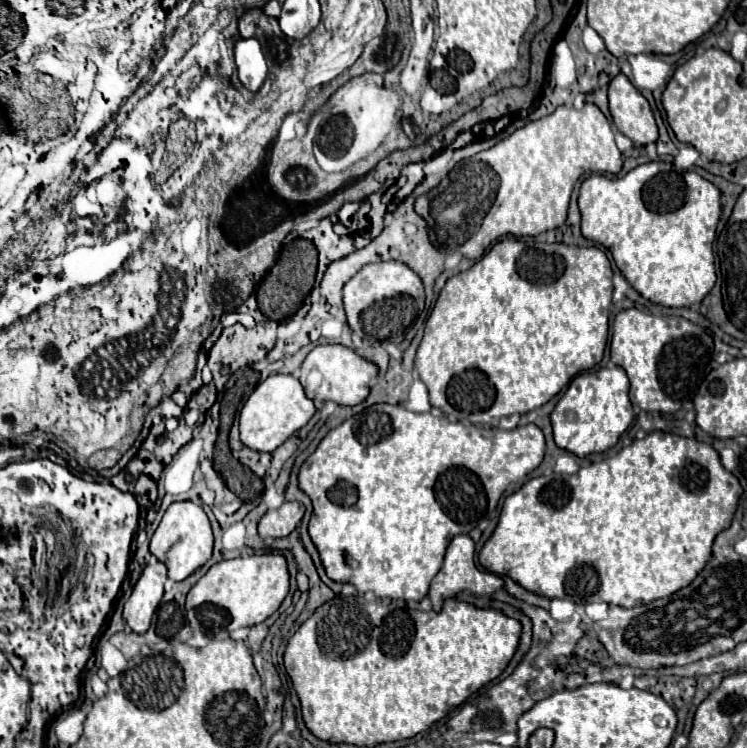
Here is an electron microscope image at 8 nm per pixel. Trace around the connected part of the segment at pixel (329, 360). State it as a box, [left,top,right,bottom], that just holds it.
[301,345,377,405]

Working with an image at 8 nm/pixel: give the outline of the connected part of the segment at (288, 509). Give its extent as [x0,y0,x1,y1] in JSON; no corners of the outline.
[259,503,305,539]

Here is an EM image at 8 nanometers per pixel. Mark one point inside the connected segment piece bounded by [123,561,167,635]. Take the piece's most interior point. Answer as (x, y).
(143, 602)

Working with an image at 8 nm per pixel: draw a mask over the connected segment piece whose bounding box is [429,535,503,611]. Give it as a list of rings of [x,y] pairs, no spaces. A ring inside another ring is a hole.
[[[457,535],[455,539],[451,539],[447,553],[445,553],[445,563],[443,563],[441,571],[435,575],[435,579],[431,581],[431,587],[429,587],[429,599],[431,599],[433,611],[439,611],[447,597],[453,597],[461,591],[469,591],[473,595],[491,595],[491,593],[495,593],[497,589],[503,587],[503,579],[499,575],[479,571],[473,557],[475,557],[475,543],[469,539],[469,535]]]

